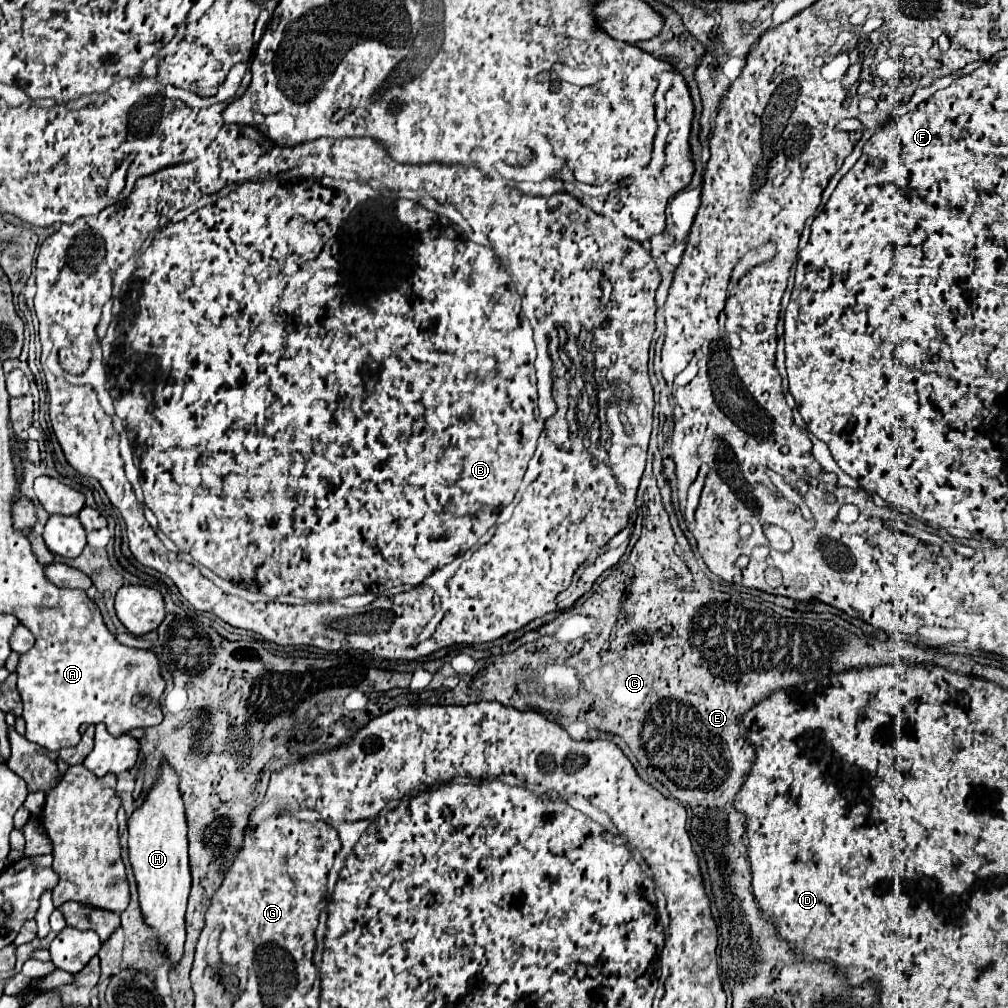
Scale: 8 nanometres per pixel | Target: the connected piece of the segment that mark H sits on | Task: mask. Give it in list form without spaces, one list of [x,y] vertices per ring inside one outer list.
[[[163,761],[159,779],[149,789],[143,805],[133,811],[127,821],[129,859],[139,887],[139,905],[145,923],[159,931],[159,943],[167,951],[171,963],[177,963],[177,959],[181,959],[183,955],[185,907],[191,889],[191,871],[187,857],[187,819],[177,777],[177,771]]]

